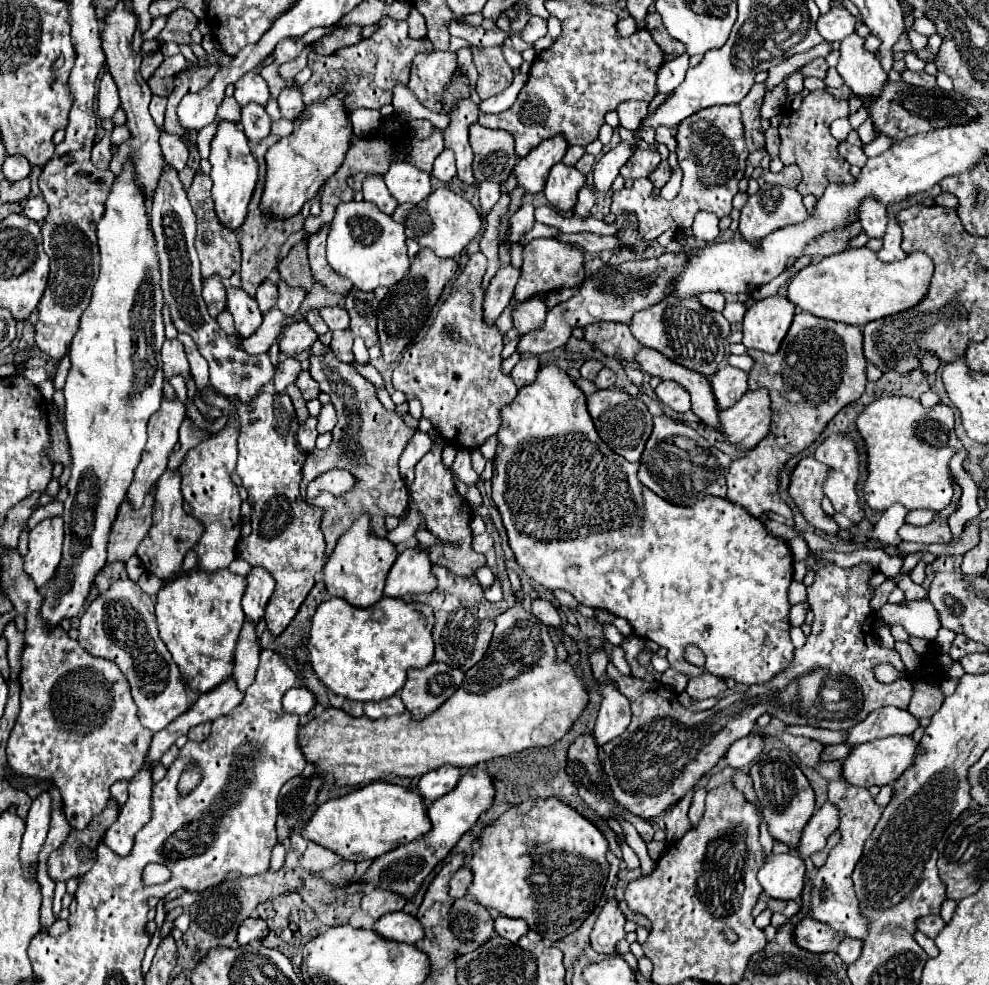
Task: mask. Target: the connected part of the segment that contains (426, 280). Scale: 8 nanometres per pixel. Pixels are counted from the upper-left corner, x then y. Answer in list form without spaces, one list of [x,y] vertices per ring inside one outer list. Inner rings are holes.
[[[421,248],[411,264],[409,274],[395,286],[395,290],[389,290],[387,296],[381,300],[377,310],[377,334],[381,356],[387,364],[395,362],[399,354],[415,340],[417,332],[421,332],[433,304],[443,292],[443,286],[457,274],[457,268],[459,266],[455,260],[439,258],[433,252],[429,252],[429,248]]]

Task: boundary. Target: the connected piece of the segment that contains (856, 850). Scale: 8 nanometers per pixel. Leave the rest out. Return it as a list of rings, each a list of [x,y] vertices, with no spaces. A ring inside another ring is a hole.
[[[843,780],[829,782],[829,800],[839,808],[839,816],[841,816],[839,830],[843,836],[841,836],[841,842],[829,852],[827,862],[819,868],[813,868],[807,874],[807,882],[811,886],[809,912],[807,914],[813,920],[827,924],[837,936],[853,936],[853,938],[863,940],[865,932],[867,932],[867,924],[865,924],[865,918],[859,914],[859,908],[857,908],[857,896],[853,892],[851,872],[853,872],[857,860],[861,858],[865,840],[869,838],[869,834],[873,832],[873,828],[881,816],[881,808],[873,802],[869,790],[845,784]]]

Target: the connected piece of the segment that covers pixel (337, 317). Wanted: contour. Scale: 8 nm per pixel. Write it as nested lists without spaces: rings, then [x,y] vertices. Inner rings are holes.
[[[333,306],[333,308],[321,308],[319,310],[323,322],[329,326],[329,330],[345,330],[349,328],[349,314],[345,312],[345,308],[341,306]]]

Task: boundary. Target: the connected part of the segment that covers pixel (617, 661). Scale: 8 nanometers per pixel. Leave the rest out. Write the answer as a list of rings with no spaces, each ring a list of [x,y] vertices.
[[[613,646],[613,650],[611,650],[611,664],[613,664],[621,674],[625,674],[625,676],[631,674],[631,668],[629,668],[629,664],[627,664],[627,660],[625,660],[625,652],[623,652],[621,646]]]

